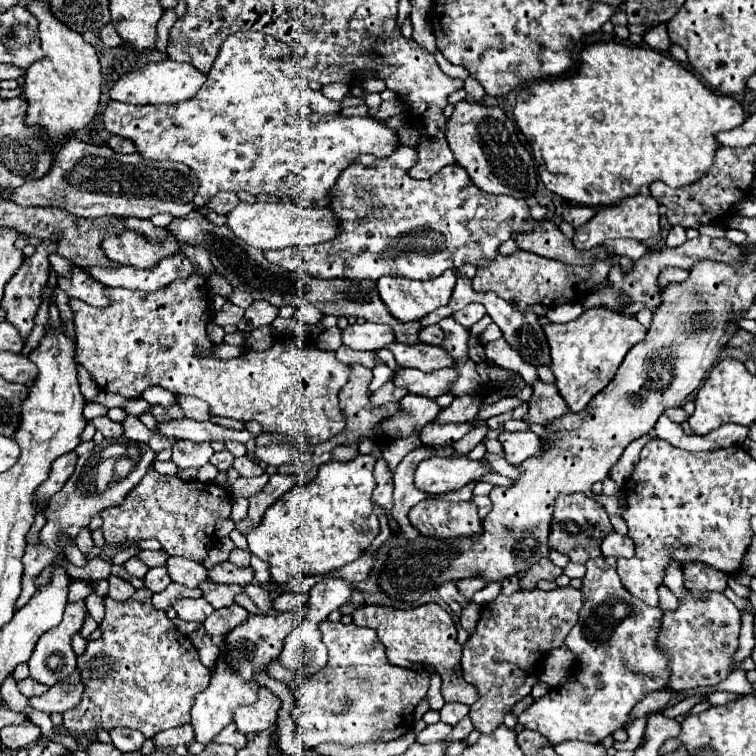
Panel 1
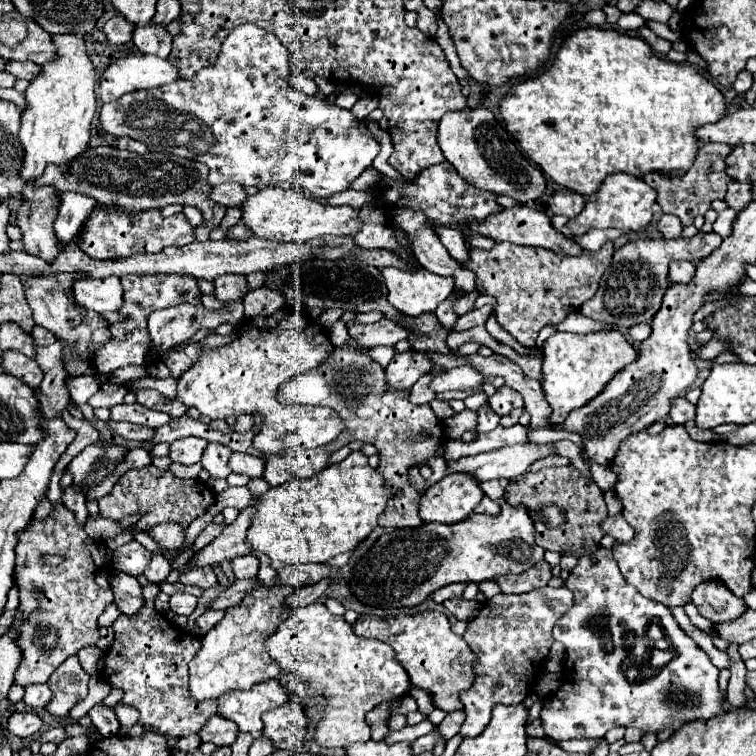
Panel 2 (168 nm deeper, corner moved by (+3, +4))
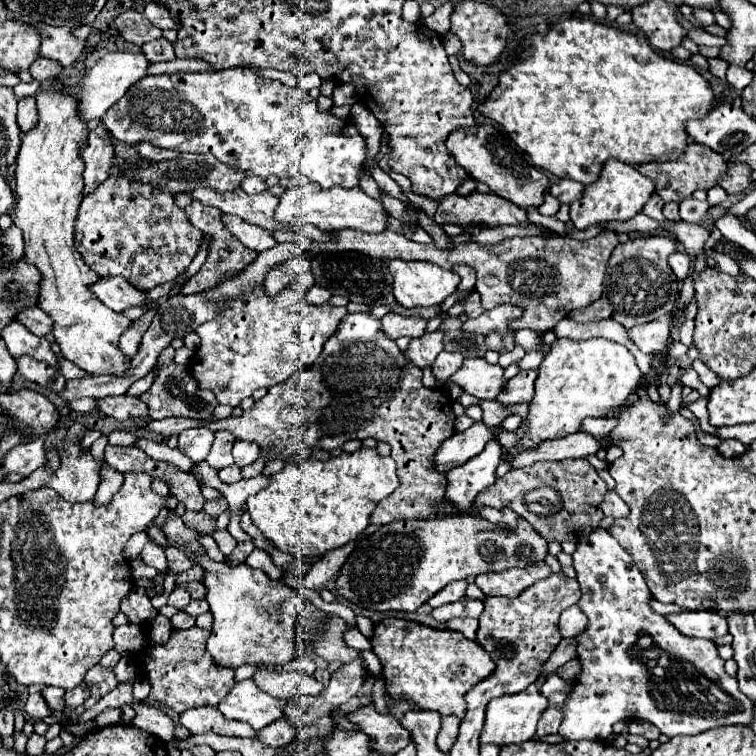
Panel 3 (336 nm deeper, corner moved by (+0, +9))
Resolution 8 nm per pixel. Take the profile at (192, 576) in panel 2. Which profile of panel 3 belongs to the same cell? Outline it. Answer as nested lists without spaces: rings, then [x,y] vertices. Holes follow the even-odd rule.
[[[193,565],[189,571],[179,573],[177,575],[177,583],[187,583],[187,581],[203,581],[205,579],[205,571],[199,565]]]

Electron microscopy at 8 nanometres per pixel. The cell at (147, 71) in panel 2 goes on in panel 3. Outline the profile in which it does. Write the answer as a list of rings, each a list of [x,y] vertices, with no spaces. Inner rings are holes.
[[[107,53],[103,59],[99,59],[95,63],[95,67],[91,67],[87,71],[87,75],[83,77],[83,83],[79,85],[79,91],[75,93],[75,97],[79,99],[79,113],[85,121],[97,121],[105,115],[105,111],[115,105],[125,93],[127,89],[137,83],[139,79],[143,79],[149,71],[149,61],[143,53]]]

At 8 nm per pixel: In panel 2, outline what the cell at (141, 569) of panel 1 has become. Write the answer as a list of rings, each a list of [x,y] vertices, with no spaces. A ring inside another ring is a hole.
[[[130,542],[130,544],[124,544],[118,550],[114,550],[112,566],[118,572],[140,576],[146,570],[146,566],[150,564],[150,558],[152,558],[152,554],[142,544]]]

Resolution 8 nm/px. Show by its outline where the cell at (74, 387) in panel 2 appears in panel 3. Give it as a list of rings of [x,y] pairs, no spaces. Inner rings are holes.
[[[11,321],[9,325],[5,325],[3,333],[1,333],[9,353],[17,359],[21,355],[31,355],[39,361],[45,361],[49,363],[51,367],[59,369],[59,363],[57,363],[57,355],[53,353],[49,341],[45,337],[37,337],[33,335],[25,325],[21,325],[19,321]]]

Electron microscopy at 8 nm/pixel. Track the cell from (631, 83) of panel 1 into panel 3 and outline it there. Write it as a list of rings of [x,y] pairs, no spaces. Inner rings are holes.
[[[567,19],[567,21],[561,21],[555,27],[551,27],[551,31],[545,33],[545,35],[537,33],[537,35],[527,37],[525,51],[521,53],[519,61],[515,65],[511,65],[507,71],[501,73],[499,85],[493,89],[489,99],[479,107],[479,111],[485,117],[497,121],[507,133],[507,136],[515,141],[525,153],[529,153],[535,167],[539,167],[543,171],[549,171],[549,173],[553,173],[561,179],[573,179],[573,181],[579,181],[583,185],[589,185],[589,183],[599,179],[599,173],[601,173],[607,159],[619,159],[619,161],[623,161],[627,165],[633,165],[633,167],[649,163],[649,161],[677,159],[683,153],[685,145],[689,145],[689,135],[685,133],[685,123],[689,119],[707,117],[709,111],[713,109],[713,101],[715,101],[713,89],[711,89],[709,81],[699,71],[695,71],[691,65],[687,65],[683,61],[675,61],[675,59],[667,59],[667,57],[659,55],[643,35],[629,33],[629,31],[611,27],[607,23],[591,21],[591,19]]]

